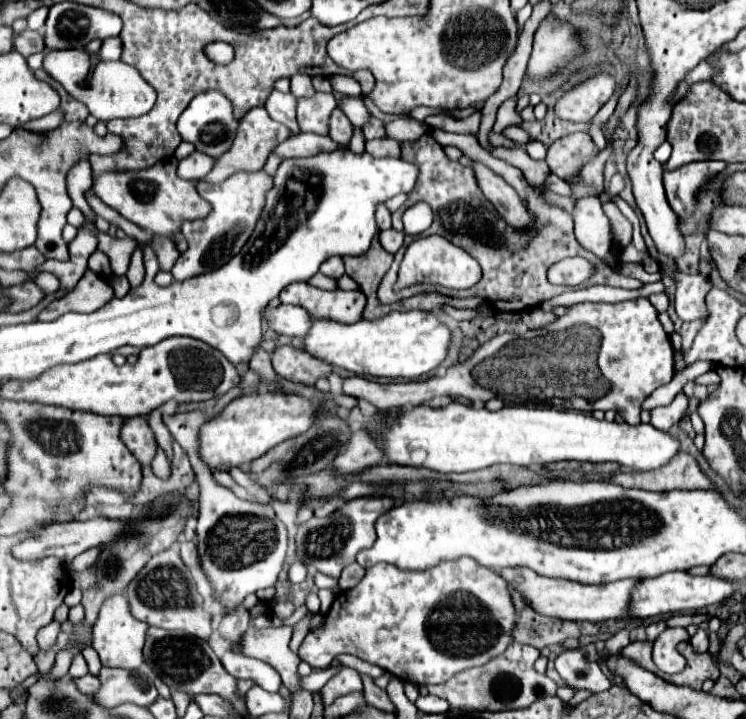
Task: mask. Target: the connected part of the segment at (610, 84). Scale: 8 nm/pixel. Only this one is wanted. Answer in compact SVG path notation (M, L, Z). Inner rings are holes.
M601 73L581 83L573 91L565 93L565 97L555 107L555 113L565 121L587 123L609 101L609 97L613 95L613 89L615 89L613 77L607 73Z

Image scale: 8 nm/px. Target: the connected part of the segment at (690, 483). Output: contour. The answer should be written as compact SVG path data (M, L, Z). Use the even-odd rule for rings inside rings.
M677 453L663 467L655 471L617 473L609 479L621 487L637 487L645 491L673 491L673 489L713 489L713 483L699 469L689 453Z

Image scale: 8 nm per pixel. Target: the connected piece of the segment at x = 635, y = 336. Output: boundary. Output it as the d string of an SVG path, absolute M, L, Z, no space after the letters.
M637 297L621 303L577 303L577 305L571 305L563 317L557 317L553 323L541 329L535 329L535 335L545 335L545 331L561 331L561 327L573 327L573 323L589 323L589 327L597 327L597 331L601 331L601 351L597 351L597 367L601 367L601 379L605 379L605 391L601 391L597 399L569 399L569 409L583 411L583 413L591 413L595 409L601 409L601 411L613 409L621 413L625 423L639 425L643 401L657 387L667 385L675 373L675 365L673 365L675 351L671 347L669 335L663 331L657 319L657 309L649 303L647 297Z

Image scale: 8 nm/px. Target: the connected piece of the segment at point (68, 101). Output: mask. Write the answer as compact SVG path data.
M49 81L49 85L53 89L57 89L57 93L61 95L61 109L65 111L65 121L85 121L87 119L89 111L81 101L73 99L69 93L65 93L57 81Z

